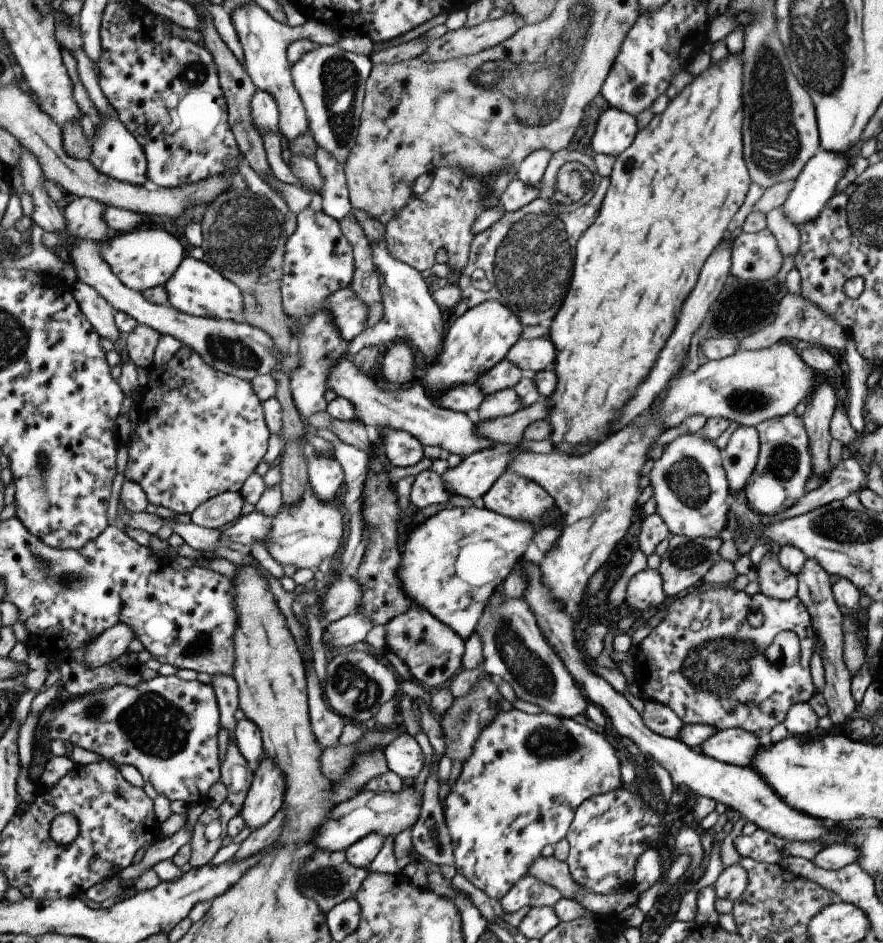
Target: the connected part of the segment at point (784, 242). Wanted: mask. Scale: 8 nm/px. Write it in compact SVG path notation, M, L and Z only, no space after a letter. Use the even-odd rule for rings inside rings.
M781 207L769 210L765 215L765 220L766 229L775 238L781 258L794 257L797 254L797 248L799 248L799 232L795 224L787 220L787 216L783 216Z

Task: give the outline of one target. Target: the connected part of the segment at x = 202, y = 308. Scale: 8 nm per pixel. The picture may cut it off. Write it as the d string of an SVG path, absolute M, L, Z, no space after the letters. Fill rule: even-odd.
M187 257L183 260L182 267L179 268L175 275L165 284L164 288L169 294L171 305L179 311L197 317L235 320L239 314L243 314L244 300L242 292L232 280L228 280L221 272L211 267L207 262L197 260L197 258Z

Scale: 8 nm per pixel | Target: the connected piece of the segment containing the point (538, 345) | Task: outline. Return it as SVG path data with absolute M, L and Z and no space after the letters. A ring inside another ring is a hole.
M548 338L518 339L505 356L523 373L533 374L550 369L555 360L555 348Z

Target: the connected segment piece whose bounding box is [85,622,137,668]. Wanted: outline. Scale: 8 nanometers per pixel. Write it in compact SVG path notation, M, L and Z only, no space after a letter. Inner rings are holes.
M115 624L113 628L103 632L95 641L87 646L87 666L99 668L115 662L118 657L129 651L131 642L137 638L135 630L129 624Z

